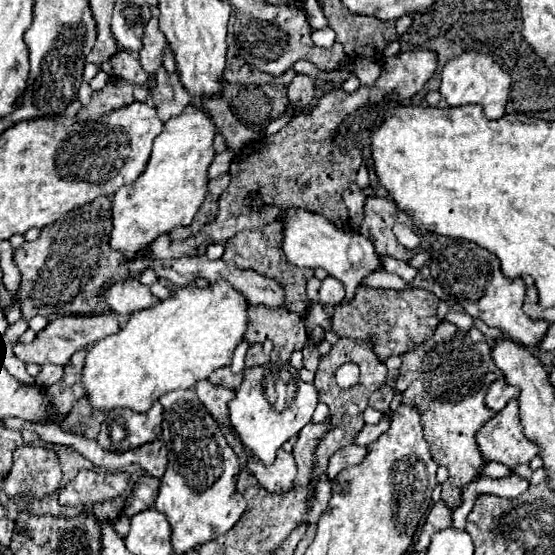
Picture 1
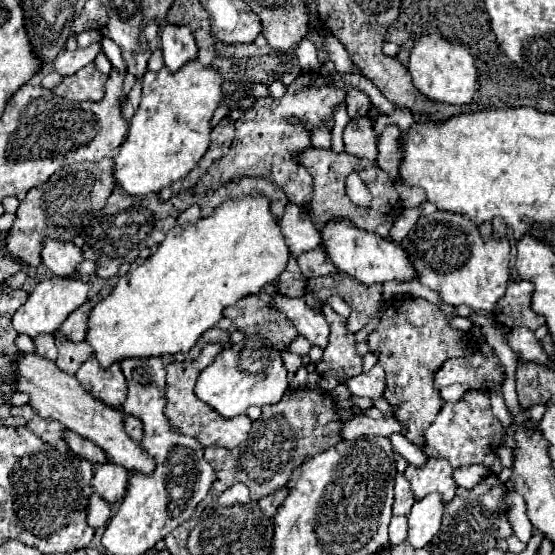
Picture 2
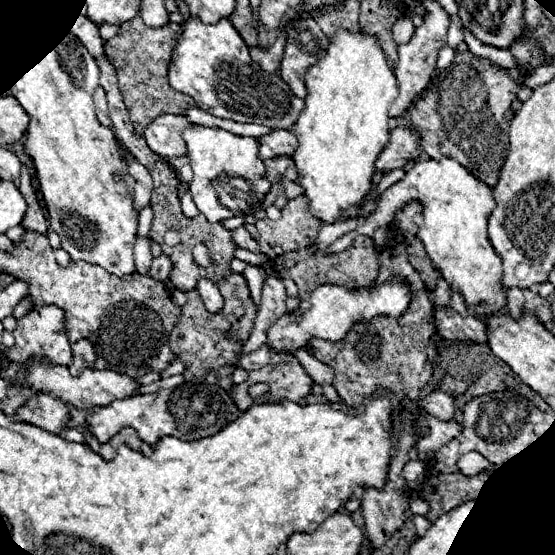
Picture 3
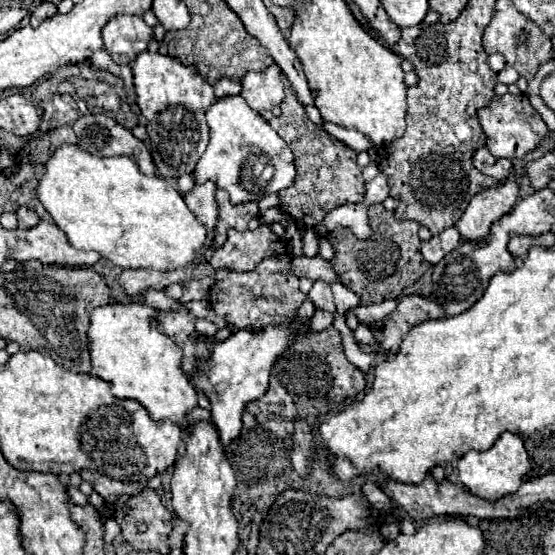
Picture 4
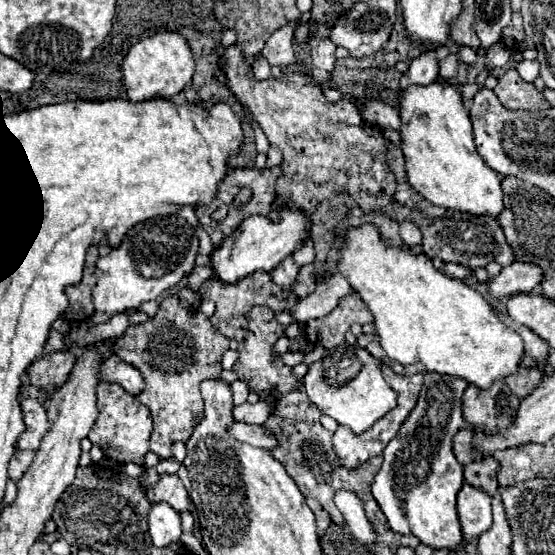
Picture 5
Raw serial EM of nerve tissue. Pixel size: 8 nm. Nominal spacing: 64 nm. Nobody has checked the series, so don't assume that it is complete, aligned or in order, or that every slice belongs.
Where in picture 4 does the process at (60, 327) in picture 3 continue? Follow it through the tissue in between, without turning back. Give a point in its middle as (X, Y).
(512, 126)

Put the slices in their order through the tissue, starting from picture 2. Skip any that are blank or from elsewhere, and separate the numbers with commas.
2, 5, 1, 3, 4

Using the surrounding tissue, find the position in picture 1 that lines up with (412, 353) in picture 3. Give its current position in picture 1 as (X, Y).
(277, 150)

